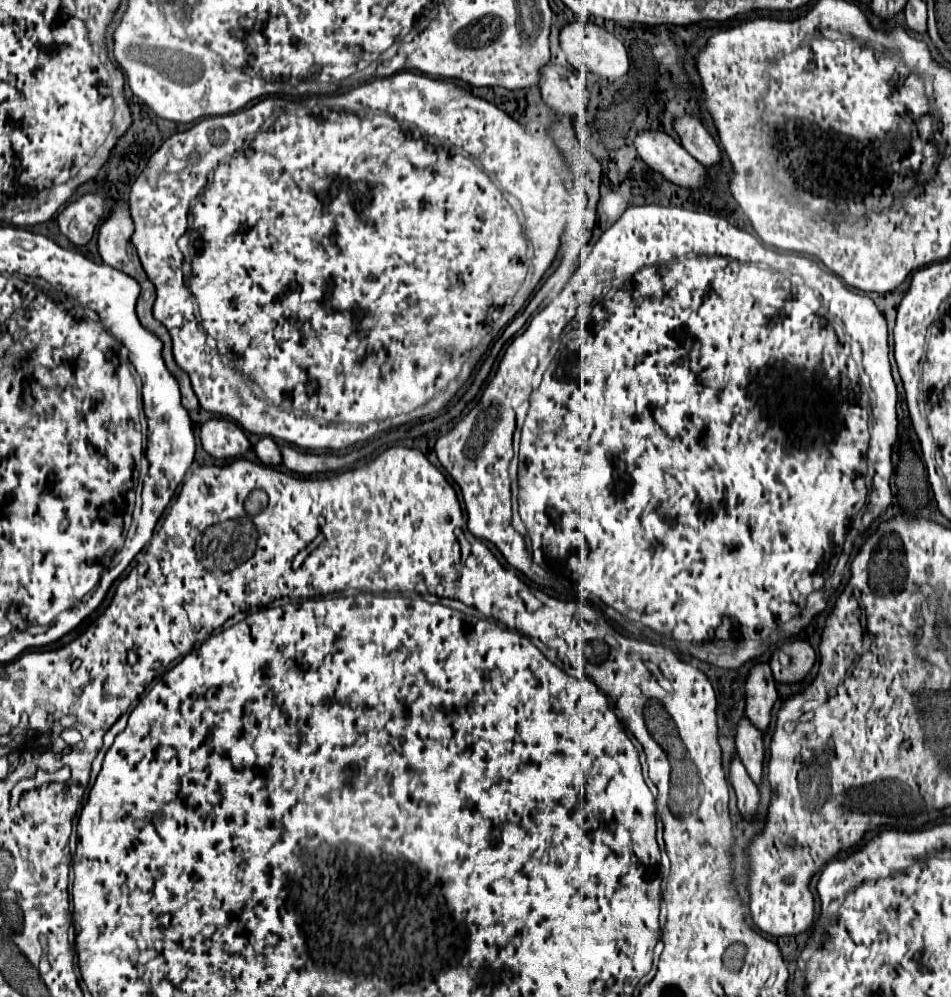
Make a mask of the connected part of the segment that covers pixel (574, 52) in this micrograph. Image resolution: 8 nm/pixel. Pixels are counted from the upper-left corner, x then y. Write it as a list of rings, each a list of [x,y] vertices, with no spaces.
[[[574,21],[562,27],[560,31],[560,47],[566,53],[566,59],[576,67],[588,67],[588,71],[606,77],[606,79],[618,79],[622,75],[628,73],[630,69],[630,61],[628,61],[628,53],[626,47],[608,31],[600,29],[598,25],[590,23],[590,21]]]

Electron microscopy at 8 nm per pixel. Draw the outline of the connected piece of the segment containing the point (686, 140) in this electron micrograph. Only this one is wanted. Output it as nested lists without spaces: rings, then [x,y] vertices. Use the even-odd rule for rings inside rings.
[[[684,117],[674,123],[676,133],[680,135],[682,147],[698,159],[706,167],[714,167],[722,163],[722,151],[712,139],[712,135],[702,127],[702,123],[694,117]]]

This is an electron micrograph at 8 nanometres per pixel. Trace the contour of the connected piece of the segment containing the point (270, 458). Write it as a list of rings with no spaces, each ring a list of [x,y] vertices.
[[[262,437],[256,445],[254,451],[258,455],[258,459],[264,465],[272,465],[272,467],[280,467],[282,465],[282,455],[280,455],[280,447],[270,439],[270,437]]]

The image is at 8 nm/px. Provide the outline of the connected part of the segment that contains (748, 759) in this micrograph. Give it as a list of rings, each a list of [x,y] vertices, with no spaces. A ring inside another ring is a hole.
[[[746,717],[738,723],[736,749],[750,779],[756,785],[760,785],[762,773],[764,773],[764,755],[766,755],[764,741],[762,741],[762,733],[756,731],[756,727],[752,727],[752,723]]]

